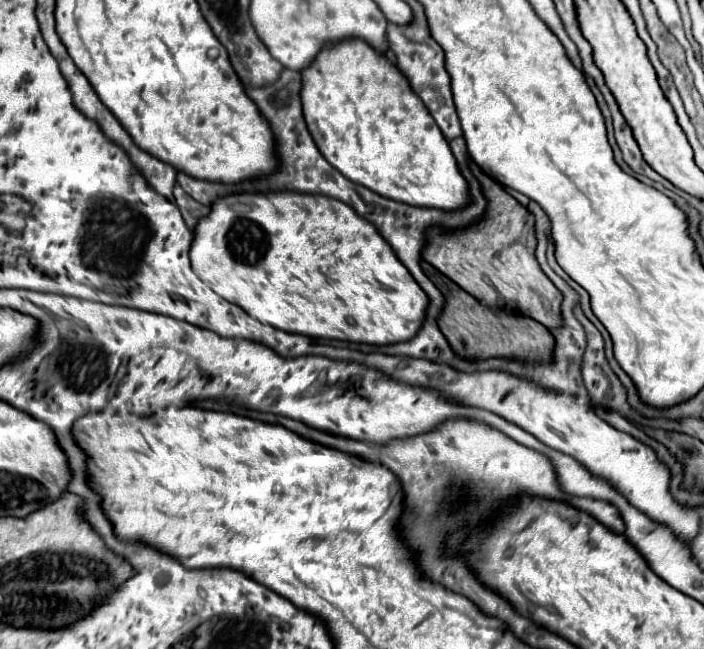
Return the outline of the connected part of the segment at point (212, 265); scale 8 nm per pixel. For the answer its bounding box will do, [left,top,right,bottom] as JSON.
[190,191,428,345]

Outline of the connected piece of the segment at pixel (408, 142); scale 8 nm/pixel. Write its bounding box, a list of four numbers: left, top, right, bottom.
[300,39,468,209]

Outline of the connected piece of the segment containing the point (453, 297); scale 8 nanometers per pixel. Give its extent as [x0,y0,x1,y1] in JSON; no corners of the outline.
[420,261,554,361]

